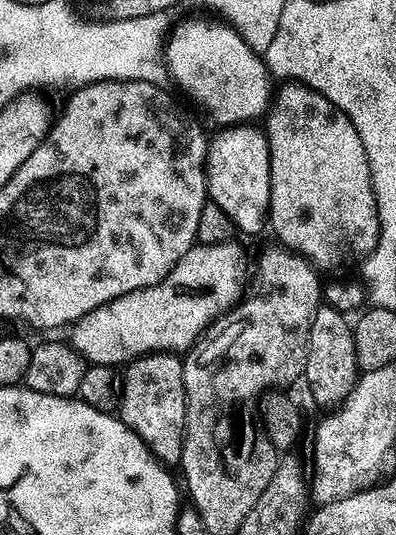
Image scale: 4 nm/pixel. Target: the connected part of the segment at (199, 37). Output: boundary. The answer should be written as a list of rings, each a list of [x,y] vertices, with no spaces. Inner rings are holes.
[[[207,18],[211,20],[189,20],[185,24],[181,25],[179,29],[172,31],[170,36],[167,38],[165,42],[165,59],[167,62],[167,68],[169,71],[170,79],[175,80],[175,84],[180,88],[181,91],[184,92],[185,95],[188,96],[189,99],[192,100],[195,104],[200,104],[201,107],[204,108],[205,111],[208,112],[209,115],[212,116],[213,119],[216,120],[216,125],[219,126],[230,126],[233,124],[246,124],[248,122],[255,122],[255,120],[264,115],[269,107],[269,88],[267,92],[267,80],[269,81],[269,71],[267,69],[264,57],[260,55],[260,53],[255,52],[252,48],[249,47],[248,44],[243,41],[240,36],[235,33],[235,29],[232,28],[229,24],[225,22],[220,22],[215,18]]]

